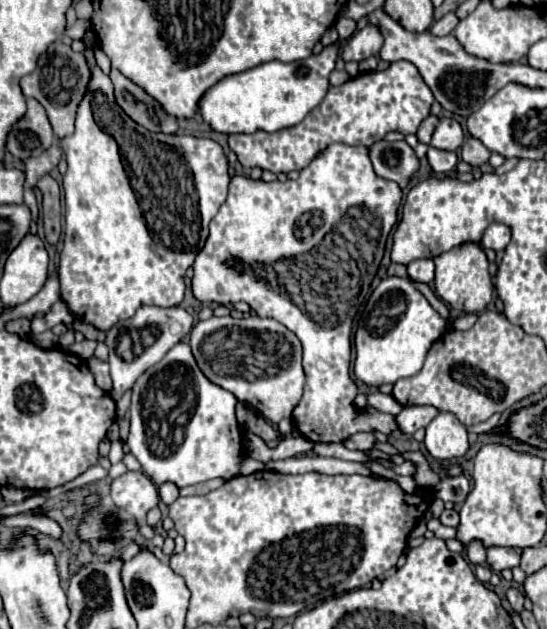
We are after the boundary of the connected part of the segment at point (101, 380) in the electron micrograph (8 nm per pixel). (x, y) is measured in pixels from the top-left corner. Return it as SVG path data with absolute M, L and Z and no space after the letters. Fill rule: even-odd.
M91 358L89 360L89 370L93 372L95 376L95 382L101 390L109 392L111 390L111 378L109 378L109 364L107 362L101 362L97 358Z

